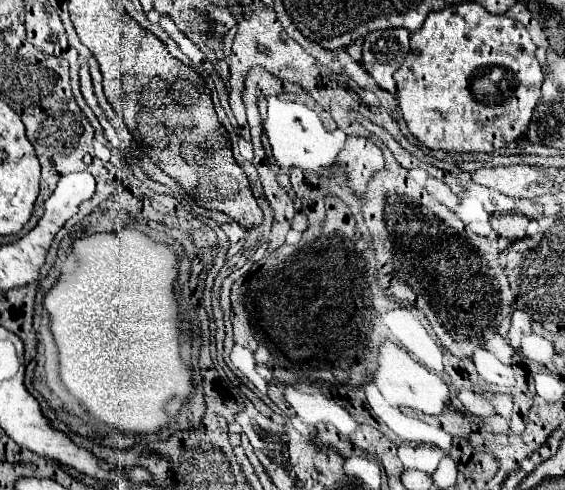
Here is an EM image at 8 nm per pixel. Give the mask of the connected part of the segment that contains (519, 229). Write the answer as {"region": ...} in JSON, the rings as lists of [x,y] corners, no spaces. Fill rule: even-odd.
{"region":[[[493,215],[491,217],[491,227],[501,235],[501,237],[511,237],[511,235],[525,235],[525,229],[529,225],[529,219],[525,215]]]}

